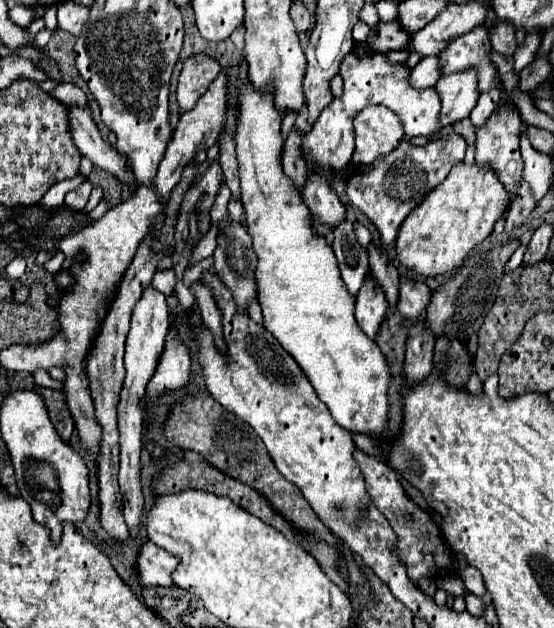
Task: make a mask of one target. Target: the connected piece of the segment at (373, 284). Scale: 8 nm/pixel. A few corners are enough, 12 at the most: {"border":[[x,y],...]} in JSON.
{"border":[[371,274],[357,294],[355,318],[375,338],[389,304]]}

